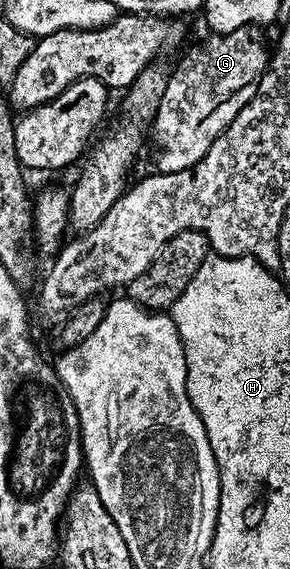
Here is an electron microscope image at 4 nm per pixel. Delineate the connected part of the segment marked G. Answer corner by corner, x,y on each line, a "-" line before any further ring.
242,26
228,34
212,33
211,38
197,43
179,63
174,63
153,123
153,138
155,134
159,145
158,173
181,172
197,165
213,140
253,100
269,61
269,46
263,43
263,34
254,26

